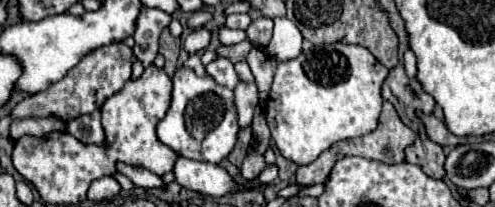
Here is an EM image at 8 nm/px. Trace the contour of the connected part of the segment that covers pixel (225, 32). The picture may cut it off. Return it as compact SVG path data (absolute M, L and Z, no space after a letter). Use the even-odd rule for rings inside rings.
M223 28L219 32L219 38L221 38L221 44L227 44L227 46L233 46L233 44L239 44L247 38L247 34L243 30L231 30L231 28Z

